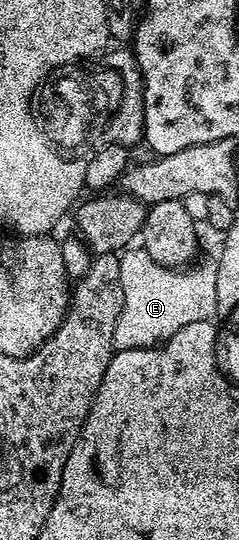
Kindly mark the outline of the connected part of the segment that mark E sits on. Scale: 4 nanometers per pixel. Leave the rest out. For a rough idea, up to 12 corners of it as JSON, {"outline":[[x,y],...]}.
{"outline":[[120,255],[117,350],[152,348],[217,314],[217,267]]}

